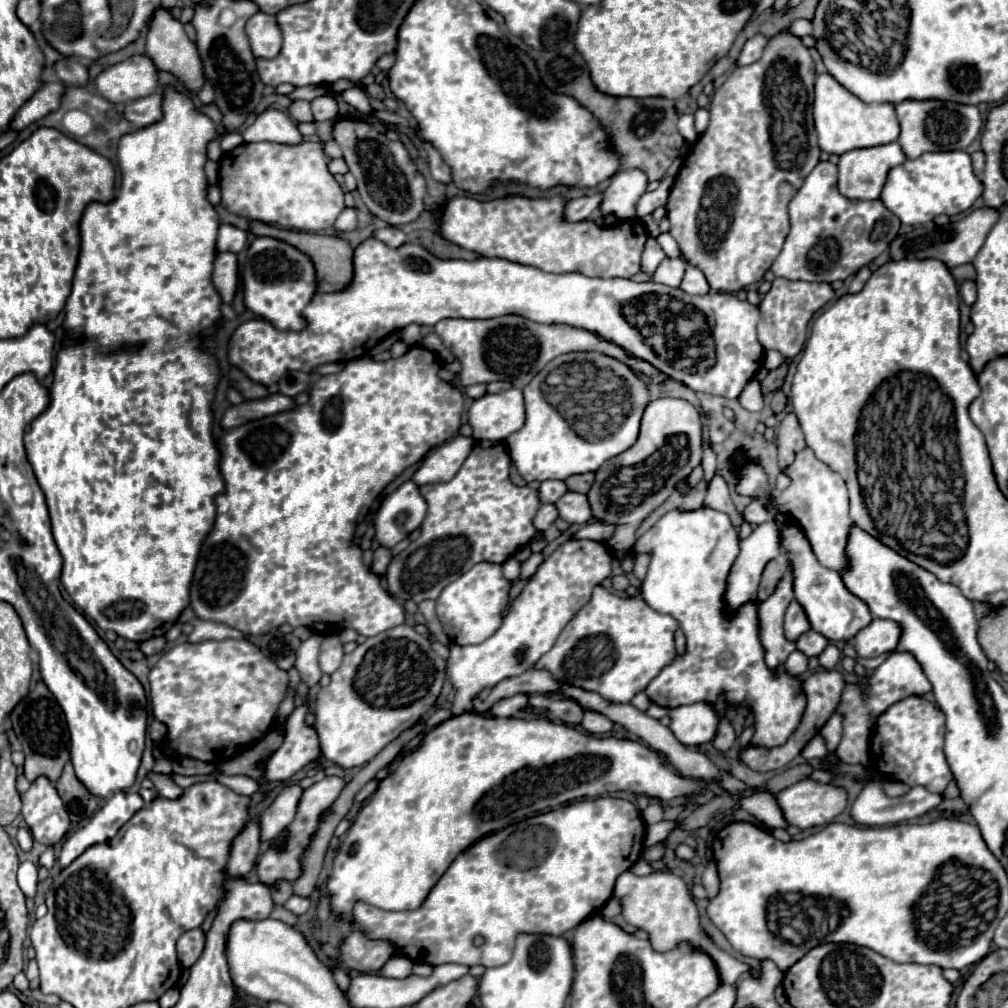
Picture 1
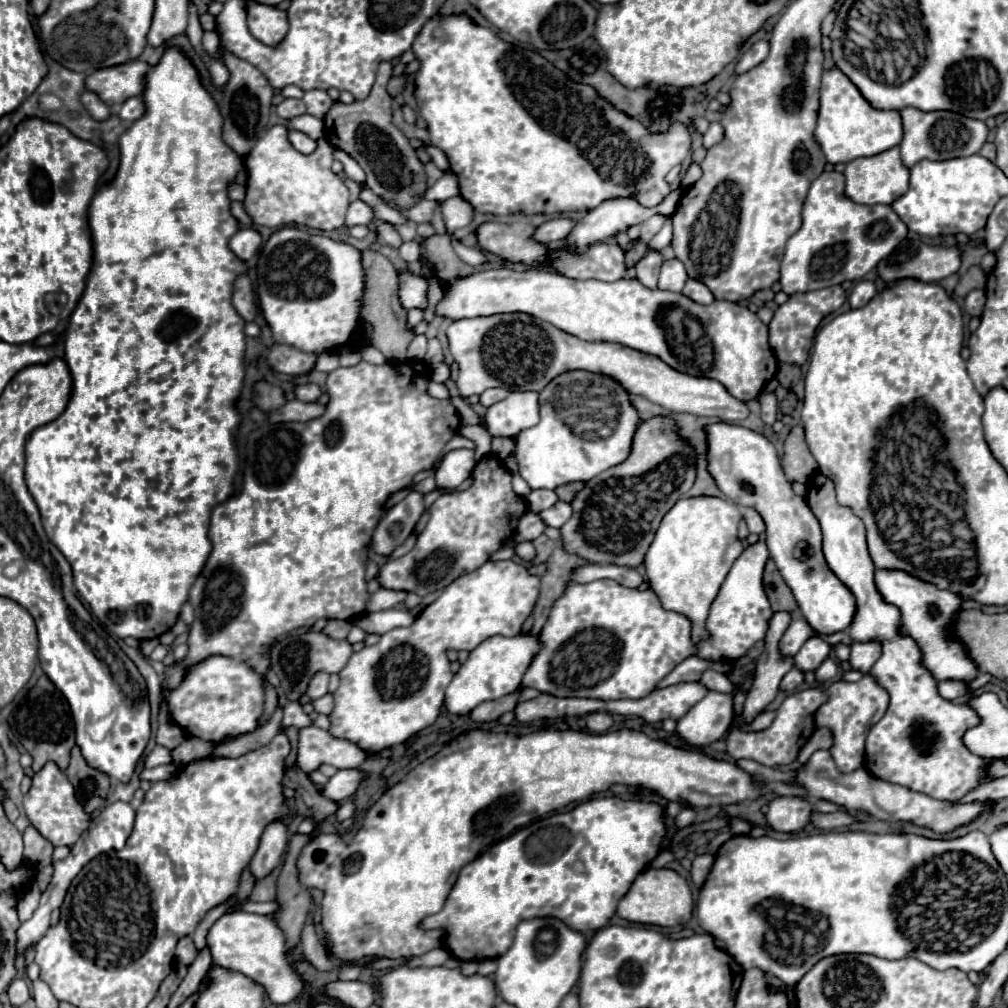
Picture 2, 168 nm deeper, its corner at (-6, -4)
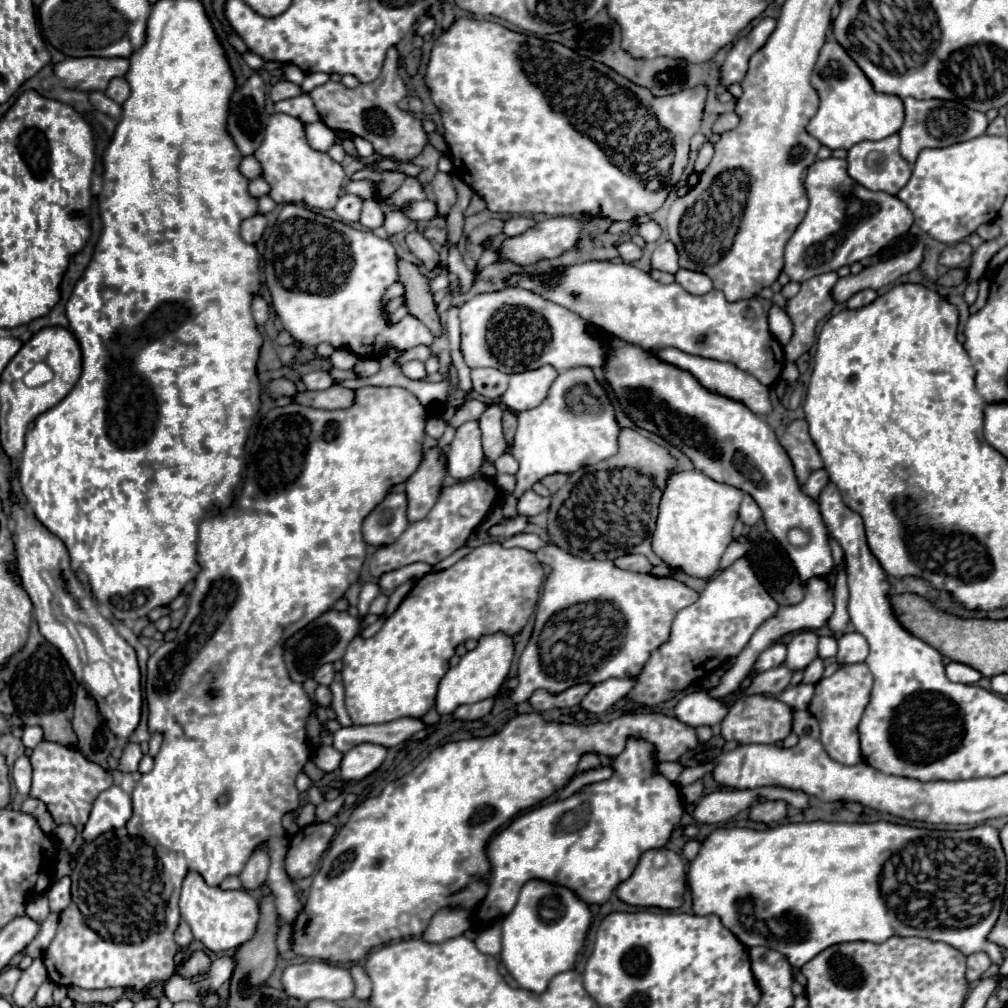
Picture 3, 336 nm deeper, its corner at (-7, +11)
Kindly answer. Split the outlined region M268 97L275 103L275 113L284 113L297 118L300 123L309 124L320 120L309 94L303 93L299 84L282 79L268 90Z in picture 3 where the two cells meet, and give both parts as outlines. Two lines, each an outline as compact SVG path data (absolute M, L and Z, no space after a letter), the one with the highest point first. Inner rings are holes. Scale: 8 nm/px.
M282 79L268 90L268 97L274 102L281 102L288 98L294 98L303 94L301 85L294 84L294 82L288 81L288 79Z
M305 93L275 103L274 110L275 113L284 113L297 118L303 125L320 120L312 98L310 98L309 94Z

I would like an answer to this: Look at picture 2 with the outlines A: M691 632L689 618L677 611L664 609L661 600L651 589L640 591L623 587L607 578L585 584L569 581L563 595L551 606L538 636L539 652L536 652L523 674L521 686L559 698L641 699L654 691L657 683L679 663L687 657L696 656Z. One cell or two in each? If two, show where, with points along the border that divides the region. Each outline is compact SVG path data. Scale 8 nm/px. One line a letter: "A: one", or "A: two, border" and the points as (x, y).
A: one

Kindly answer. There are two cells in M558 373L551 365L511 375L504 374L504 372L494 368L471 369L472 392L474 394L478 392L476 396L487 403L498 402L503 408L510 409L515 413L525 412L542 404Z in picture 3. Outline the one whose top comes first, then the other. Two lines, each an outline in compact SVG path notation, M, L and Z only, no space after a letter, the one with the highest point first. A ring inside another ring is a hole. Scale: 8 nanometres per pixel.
M544 365L536 370L509 375L508 389L500 396L499 405L515 413L537 408L546 398L558 373L551 365Z
M494 368L471 369L472 392L487 403L499 401L509 385L509 375Z

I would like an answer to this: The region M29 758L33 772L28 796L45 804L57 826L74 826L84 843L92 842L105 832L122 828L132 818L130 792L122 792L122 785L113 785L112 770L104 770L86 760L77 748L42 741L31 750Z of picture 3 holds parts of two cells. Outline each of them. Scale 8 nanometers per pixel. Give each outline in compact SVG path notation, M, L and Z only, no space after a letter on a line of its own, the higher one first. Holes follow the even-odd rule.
M50 741L40 742L36 748L31 750L29 758L33 772L28 796L41 800L45 804L57 826L71 824L77 831L81 831L89 818L91 808L98 795L113 785L112 770L104 770L98 764L86 760L85 756L75 747L62 746L62 744Z
M112 785L96 798L89 818L79 831L84 843L92 842L105 832L122 828L133 815L130 792L122 792L124 786Z

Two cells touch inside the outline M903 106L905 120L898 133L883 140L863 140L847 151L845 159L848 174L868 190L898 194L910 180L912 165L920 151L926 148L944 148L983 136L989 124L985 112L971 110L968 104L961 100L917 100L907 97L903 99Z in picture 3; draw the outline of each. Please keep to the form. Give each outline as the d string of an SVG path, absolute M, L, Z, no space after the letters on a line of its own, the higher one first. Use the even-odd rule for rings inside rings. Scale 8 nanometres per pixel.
M907 97L903 99L903 106L905 120L897 133L900 137L899 152L911 165L915 164L920 151L926 148L944 148L983 136L989 124L985 112L971 110L961 100L917 100Z
M892 134L883 140L862 142L852 146L848 150L847 171L856 183L868 190L888 192L888 194L898 194L912 174L912 165L899 152L899 134Z

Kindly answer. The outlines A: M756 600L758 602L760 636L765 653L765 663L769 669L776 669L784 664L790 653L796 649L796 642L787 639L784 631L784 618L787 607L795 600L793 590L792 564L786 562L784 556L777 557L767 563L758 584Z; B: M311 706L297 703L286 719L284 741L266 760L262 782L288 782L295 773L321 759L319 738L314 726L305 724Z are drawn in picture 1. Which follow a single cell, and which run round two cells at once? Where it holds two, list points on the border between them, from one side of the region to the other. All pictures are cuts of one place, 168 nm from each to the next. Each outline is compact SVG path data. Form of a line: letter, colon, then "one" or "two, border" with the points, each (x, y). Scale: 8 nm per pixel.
A: two, border (787, 563), (772, 593), (758, 602)
B: one

